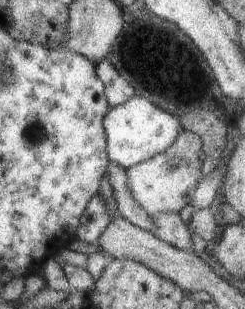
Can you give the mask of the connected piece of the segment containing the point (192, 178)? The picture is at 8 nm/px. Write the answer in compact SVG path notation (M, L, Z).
M183 129L166 151L161 151L156 157L137 163L126 170L130 193L148 216L152 218L160 211L179 213L182 207L189 203L192 193L196 191L203 177L201 172L203 150L204 143L200 136Z

